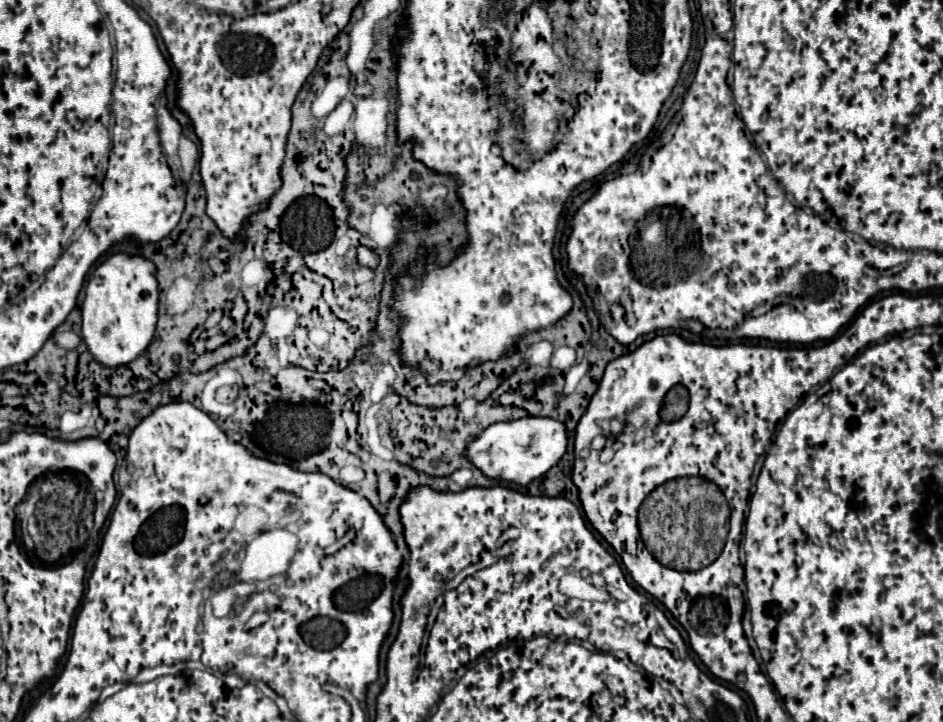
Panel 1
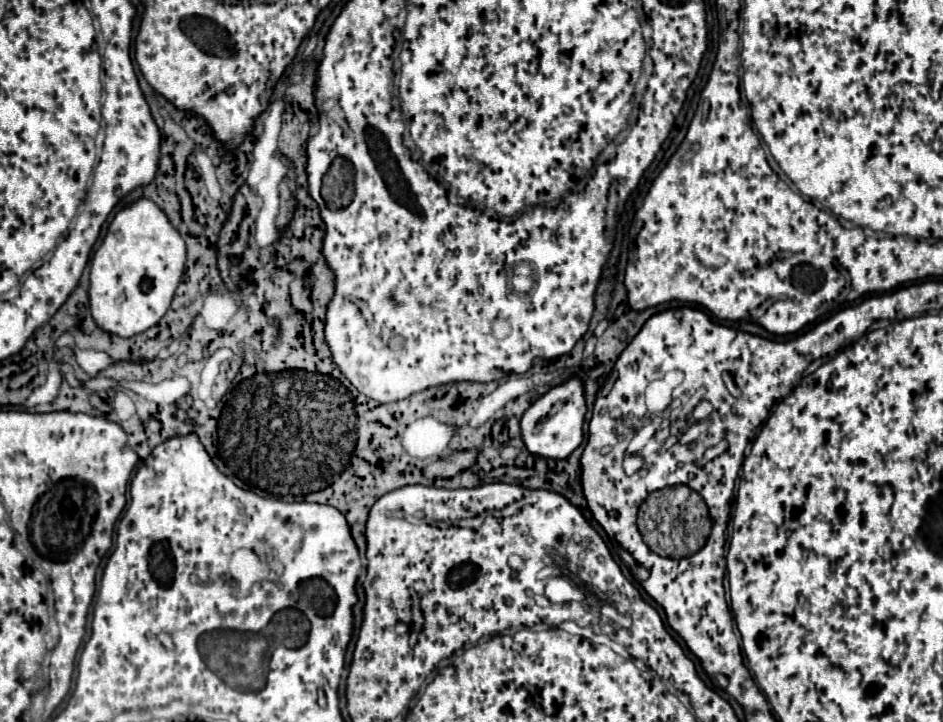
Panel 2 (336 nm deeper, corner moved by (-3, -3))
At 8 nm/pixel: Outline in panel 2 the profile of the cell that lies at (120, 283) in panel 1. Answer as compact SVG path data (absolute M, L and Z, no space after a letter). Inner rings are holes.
M149 199L119 211L91 259L89 307L95 323L123 339L147 331L167 313L185 267L185 241Z

